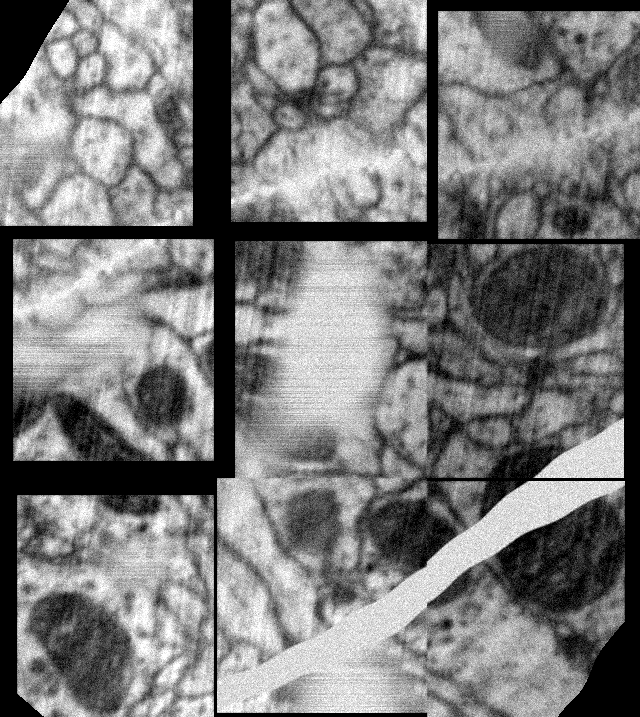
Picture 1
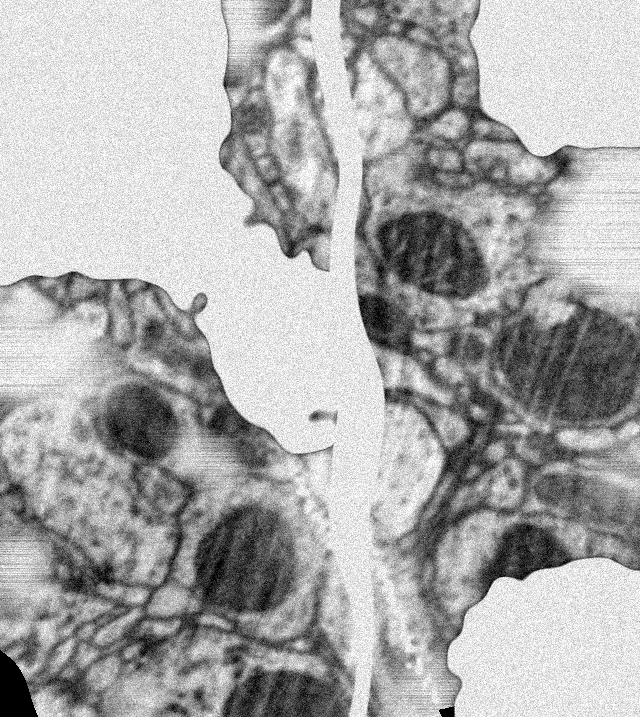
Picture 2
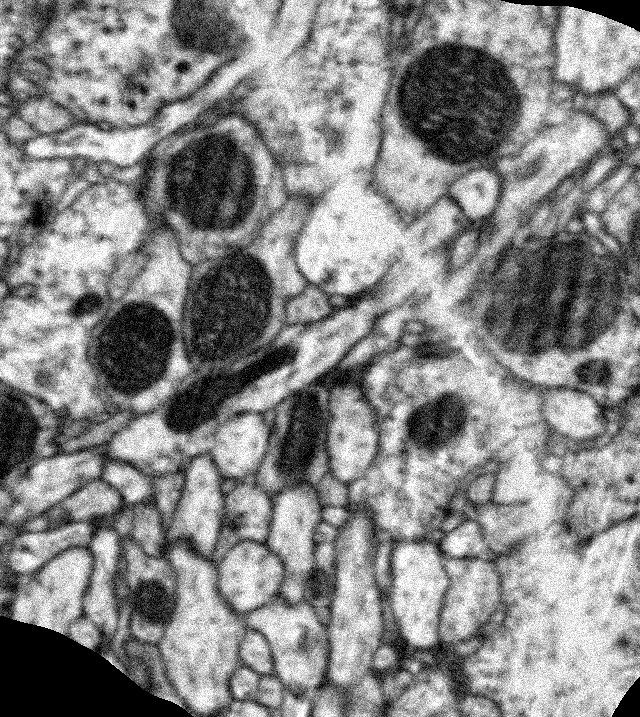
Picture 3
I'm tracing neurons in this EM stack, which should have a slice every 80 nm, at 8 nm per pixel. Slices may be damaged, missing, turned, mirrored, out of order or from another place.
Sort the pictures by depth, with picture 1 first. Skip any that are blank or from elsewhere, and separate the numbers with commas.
1, 3, 2

